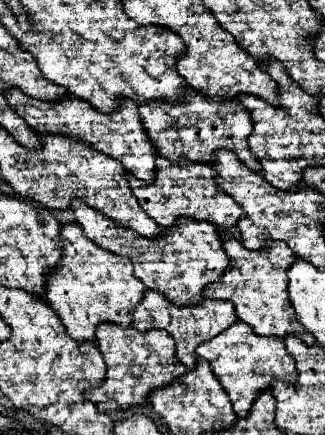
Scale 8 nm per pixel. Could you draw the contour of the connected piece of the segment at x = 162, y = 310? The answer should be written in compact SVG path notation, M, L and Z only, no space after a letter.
M146 291L144 301L138 303L138 307L132 313L132 317L134 317L132 325L138 331L150 331L150 329L164 329L164 331L168 331L174 337L174 341L176 341L176 357L188 369L196 367L196 361L198 361L196 347L200 343L214 339L218 333L222 333L226 327L230 327L230 325L234 325L234 321L238 321L238 317L234 315L234 305L230 301L204 299L196 307L176 307L164 295L152 293L152 291Z

